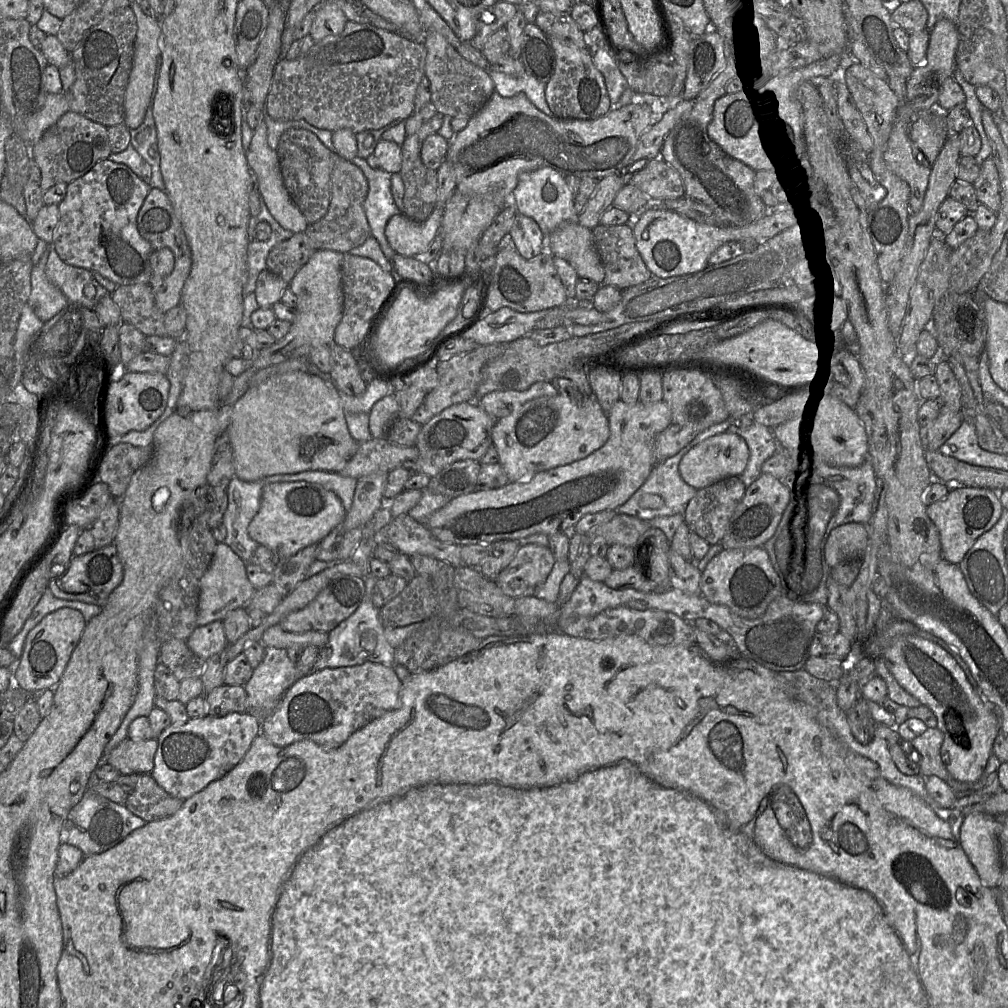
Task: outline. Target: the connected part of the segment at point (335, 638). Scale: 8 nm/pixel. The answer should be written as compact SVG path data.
M374 576L365 578L365 594L358 608L345 620L339 623L334 629L328 632L328 642L325 647L319 650L316 661L310 672L324 668L339 668L363 664L364 662L380 663L392 667L403 682L410 676L410 671L394 661L394 650L384 635L385 627L380 618L380 609L372 603L372 592L377 579Z

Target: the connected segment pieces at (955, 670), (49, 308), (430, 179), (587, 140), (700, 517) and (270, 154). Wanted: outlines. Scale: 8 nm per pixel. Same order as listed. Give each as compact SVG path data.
M907 634L893 639L885 648L884 657L898 684L935 714L936 728L944 736L941 757L950 775L960 782L978 781L1001 730L997 718L986 707L986 700L974 691L952 654L933 641Z
M48 244L40 260L32 267L31 293L27 303L43 322L50 320L69 303L62 291L51 284L45 275L45 267L54 244Z
M437 112L432 118L426 121L416 133L406 136L401 145L402 156L399 173L404 184L402 214L416 222L425 221L436 207L438 185L437 171L431 170L423 164L421 160L421 146L429 135L438 132L442 121L443 114Z
M496 91L491 95L485 105L473 116L469 118L469 121L464 129L457 132L452 140L449 141L449 147L446 154L446 160L450 162L453 167L456 177L456 190L462 195L468 197L481 197L486 198L498 205L504 205L510 198L513 190L518 184L518 177L523 172L530 172L542 167L550 167L559 171L563 175L573 175L576 177L592 177L596 179L602 179L605 176L614 174L622 169L624 166L630 163L630 159L636 150L636 146L640 136L653 124L655 119L659 117L664 110L668 109L668 98L659 98L657 96L649 94L636 94L638 100L625 105L616 110L610 110L607 114L598 117L596 119L581 120L581 119L560 119L555 116L549 116L540 111L523 93L520 92L512 97L502 97Z
M738 476L727 477L699 489L683 513L690 531L710 545L720 543L745 490L746 486Z
M264 118L260 120L254 131L250 147L246 152L246 157L250 169L257 177L261 196L263 197L271 215L284 229L290 230L294 234L304 232L309 224L303 213L293 202L288 190L284 185L278 154L276 150L271 149L268 145L267 126Z

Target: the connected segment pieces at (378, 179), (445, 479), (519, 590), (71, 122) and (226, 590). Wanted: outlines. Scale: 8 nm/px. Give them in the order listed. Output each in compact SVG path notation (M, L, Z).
M358 156L351 162L363 171L368 181L369 189L364 201L364 211L371 235L378 241L385 256L392 260L396 253L385 236L385 228L392 216L401 213L391 191L392 174L381 169L371 168L364 158Z
M457 461L431 477L427 490L454 499L475 491L478 474L481 469L479 461Z
M521 545L508 566L499 573L495 583L511 598L532 596L536 588L544 584L554 563L555 558L548 547Z
M68 111L43 134L33 148L33 159L39 166L42 175L40 187L45 193L56 184L69 184L89 172L99 161L108 159L111 154L107 127L91 121L81 114Z
M217 543L210 565L199 583L197 625L204 626L223 619L229 612L245 607L255 588L246 576L246 563L225 543Z

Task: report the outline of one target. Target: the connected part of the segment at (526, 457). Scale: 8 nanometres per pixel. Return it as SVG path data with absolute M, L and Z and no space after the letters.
M560 393L555 397L530 400L510 415L498 419L491 431L492 443L499 455L499 464L510 482L582 460L601 448L609 436L607 414L594 393L583 396L581 403Z

